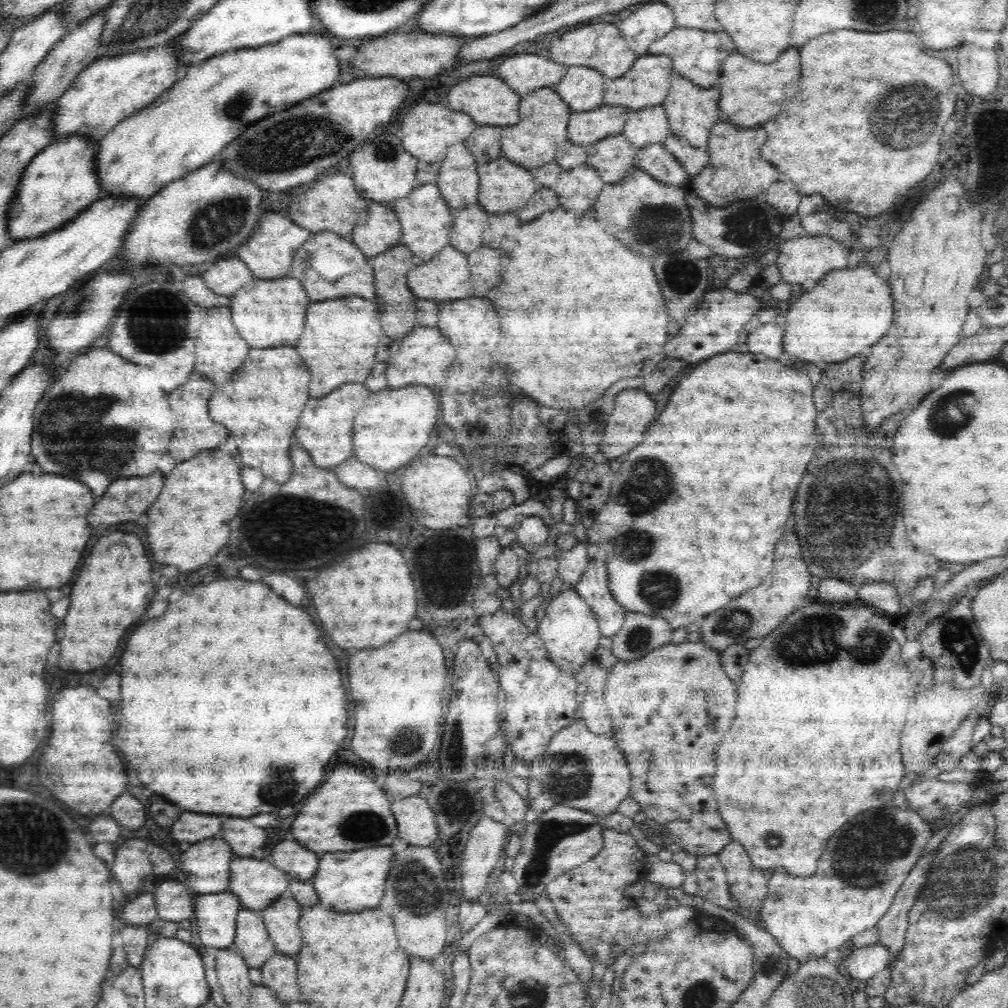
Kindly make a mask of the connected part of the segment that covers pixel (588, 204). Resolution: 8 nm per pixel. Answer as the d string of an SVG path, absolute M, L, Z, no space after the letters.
M585 164L564 170L552 188L558 195L560 207L582 217L594 208L604 185L598 171Z

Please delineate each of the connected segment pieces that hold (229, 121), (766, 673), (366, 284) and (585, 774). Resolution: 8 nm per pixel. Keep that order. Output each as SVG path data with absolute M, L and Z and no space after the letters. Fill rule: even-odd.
M296 34L264 48L236 49L188 66L182 80L99 140L96 175L103 196L148 199L164 185L215 161L254 122L332 88L342 67L334 50L326 36Z
M814 599L806 600L806 608L796 610L786 618L786 622L773 629L766 638L761 638L760 647L750 651L748 662L744 664L744 674L737 684L735 716L732 726L724 736L720 750L718 750L717 766L713 777L713 789L719 804L719 814L725 822L732 841L740 842L744 847L754 869L776 870L786 868L788 874L794 876L812 876L816 874L816 862L824 854L826 842L830 836L842 828L850 818L860 814L862 810L868 808L878 808L886 802L890 802L900 786L900 782L907 775L900 758L900 739L906 724L908 704L910 698L904 692L900 700L890 700L890 692L894 690L892 686L896 684L894 676L900 676L894 672L898 664L902 664L900 648L898 642L893 638L891 630L895 622L893 617L884 615L861 603L841 602L841 601L820 601ZM768 838L778 838L778 846L770 846Z
M318 231L295 252L288 276L304 285L310 300L339 299L350 295L374 300L375 278L367 259L352 241L332 231Z
M584 720L572 722L572 726L562 728L551 738L536 771L541 790L554 800L554 804L571 806L592 815L614 814L620 802L630 796L632 777L624 753L618 750L612 738L592 734Z

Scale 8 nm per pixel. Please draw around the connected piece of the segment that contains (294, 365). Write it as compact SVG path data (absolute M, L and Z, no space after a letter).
M294 346L254 348L250 350L248 360L244 360L244 364L234 372L232 380L222 384L212 394L210 416L230 430L246 466L260 466L260 471L268 479L284 484L292 474L292 462L288 458L292 434L296 430L300 410L304 410L308 398L308 368L298 358Z

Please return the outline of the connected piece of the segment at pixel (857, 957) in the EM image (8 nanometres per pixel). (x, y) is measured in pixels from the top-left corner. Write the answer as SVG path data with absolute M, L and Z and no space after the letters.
M872 944L854 948L852 953L843 960L843 972L852 979L862 983L868 982L878 972L889 966L891 952L882 944Z

